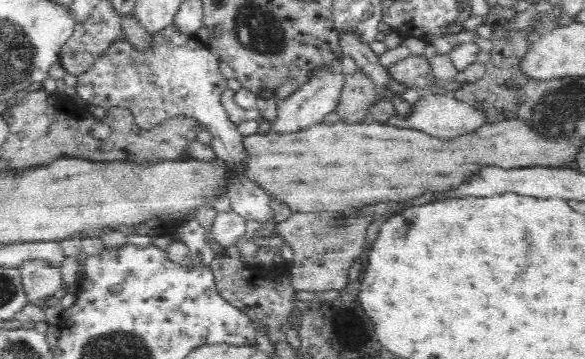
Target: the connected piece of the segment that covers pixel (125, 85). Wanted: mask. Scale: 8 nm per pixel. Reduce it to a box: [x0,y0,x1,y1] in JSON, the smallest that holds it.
[75,25,273,260]

